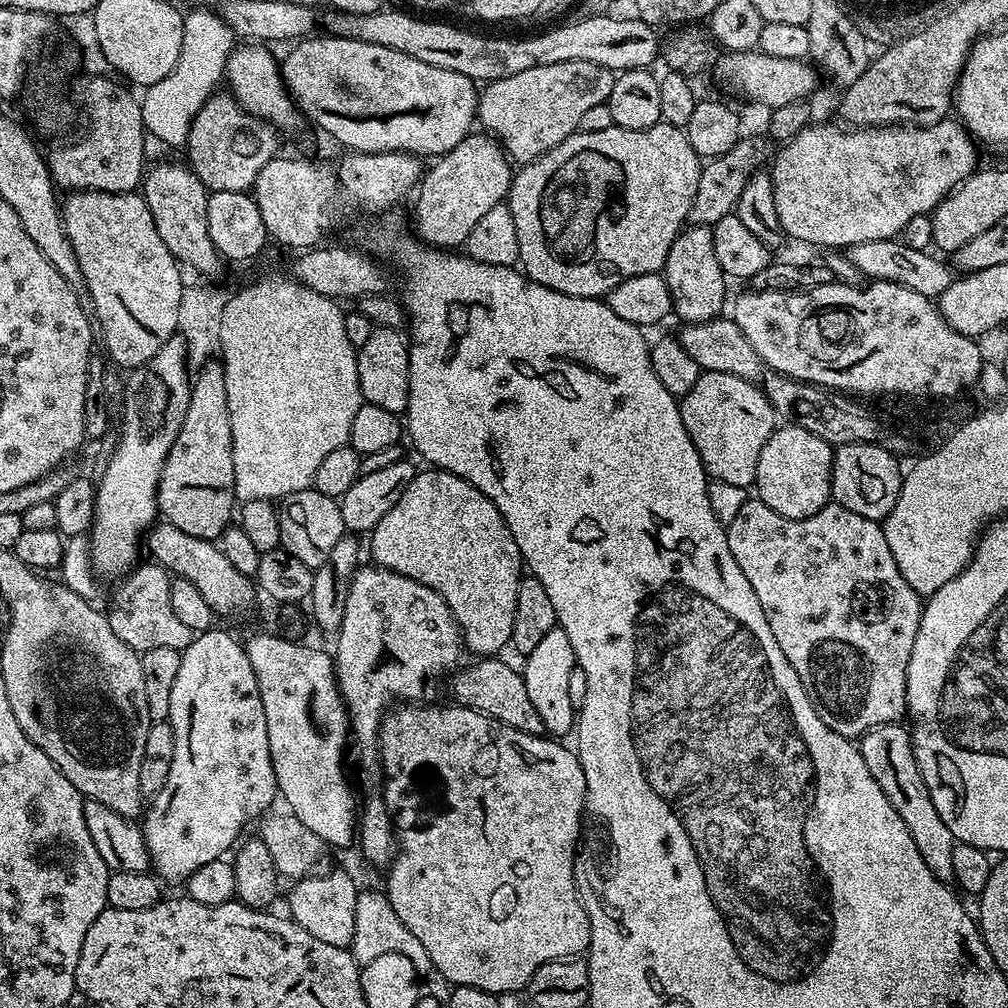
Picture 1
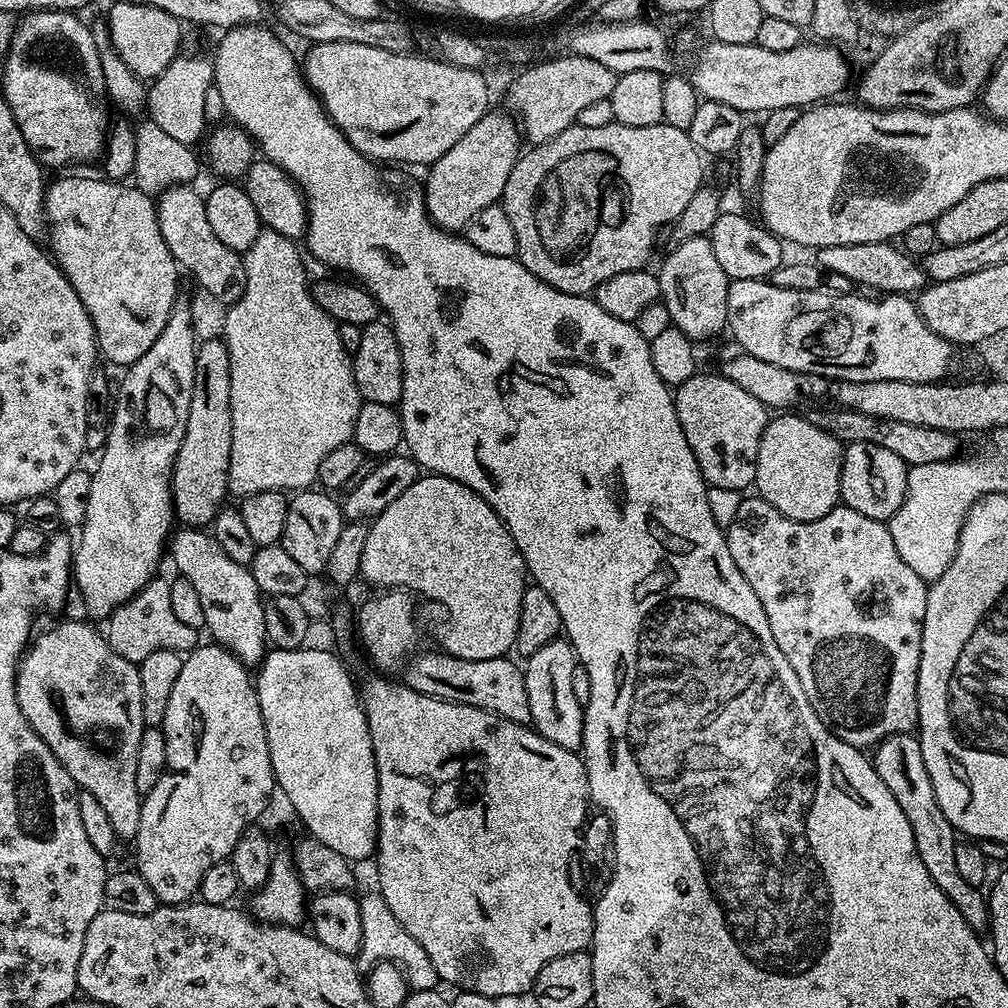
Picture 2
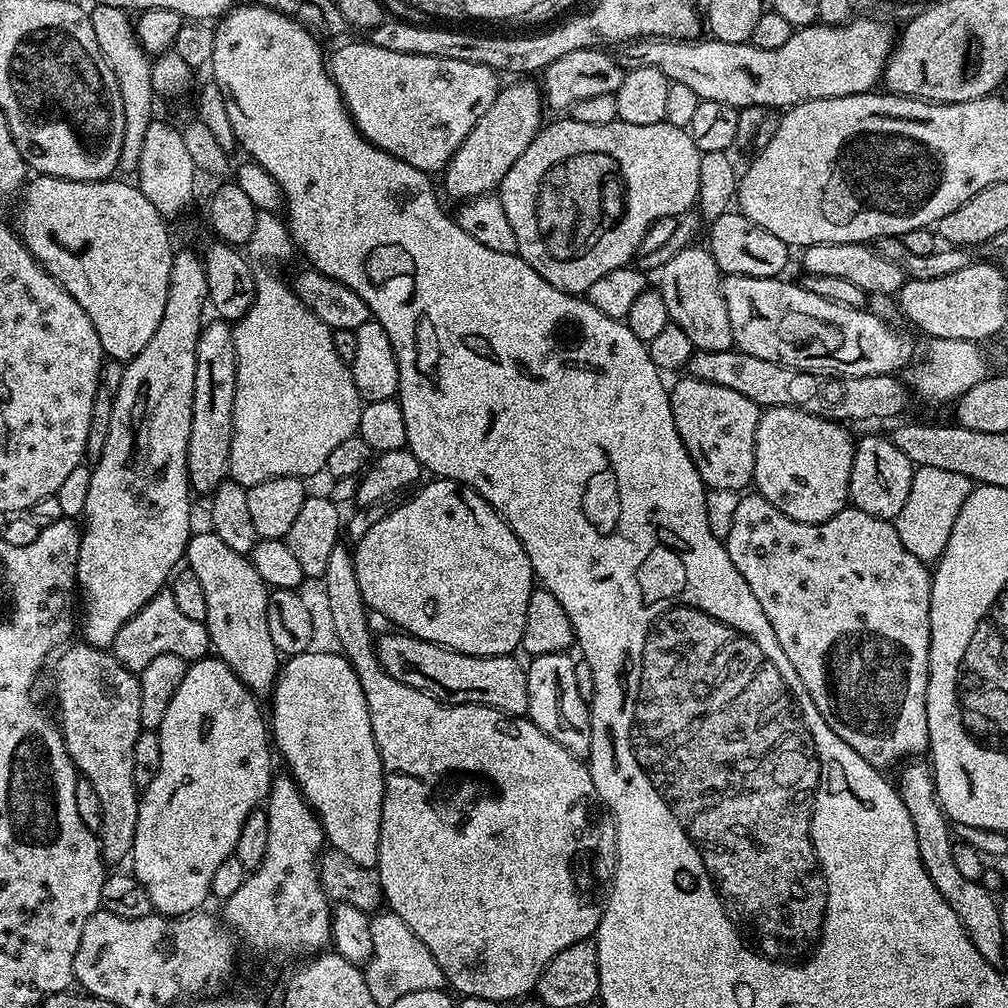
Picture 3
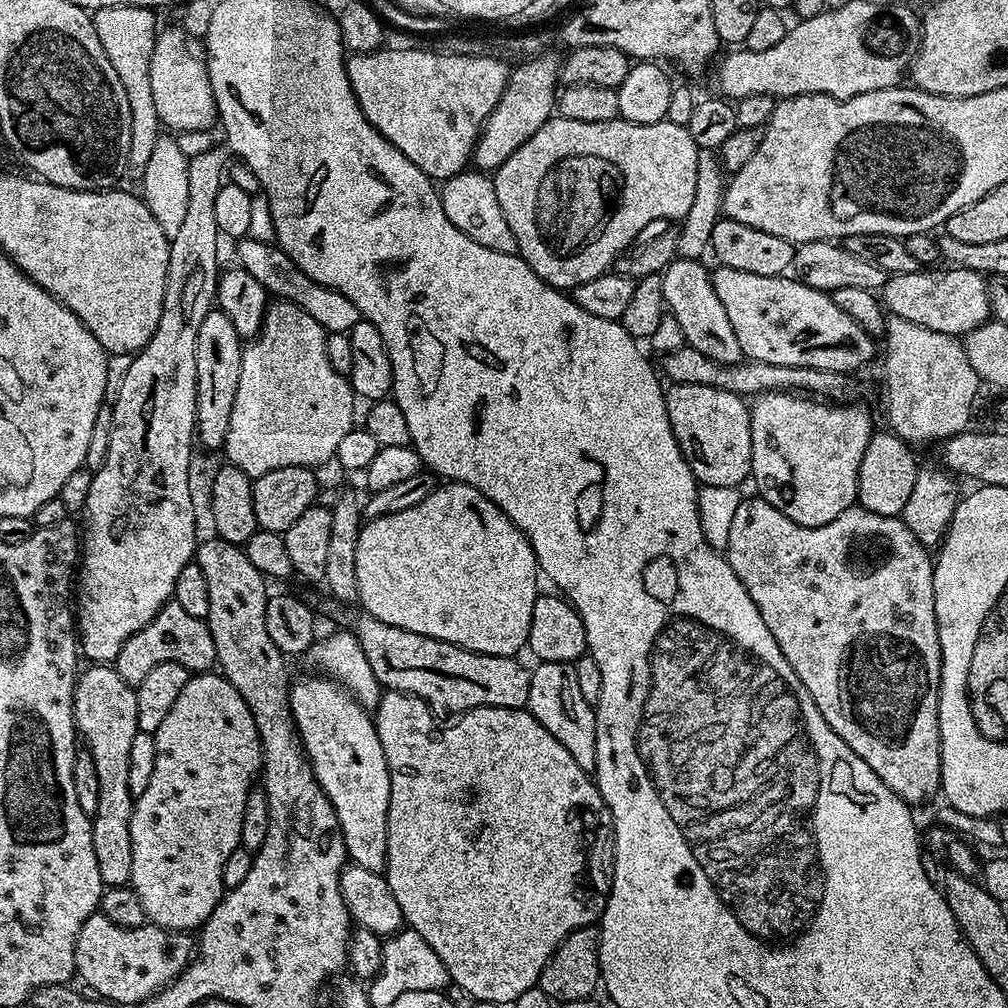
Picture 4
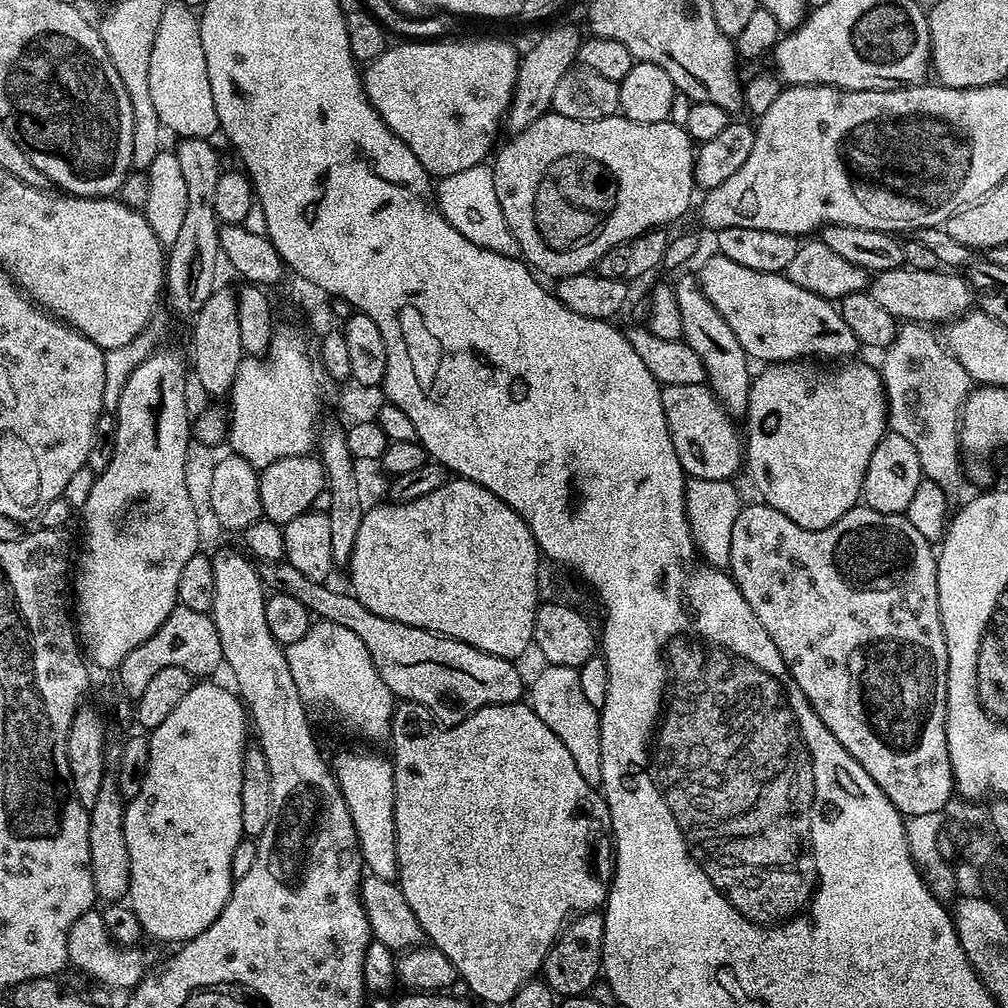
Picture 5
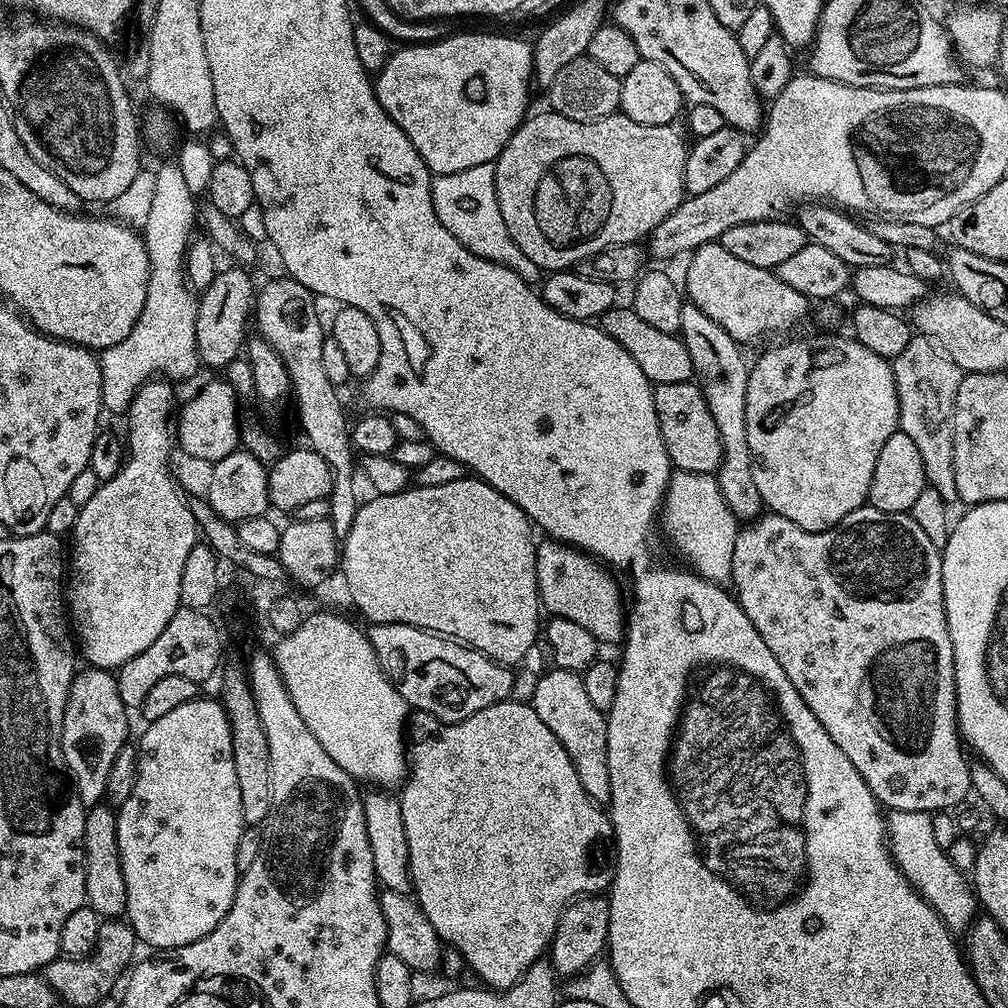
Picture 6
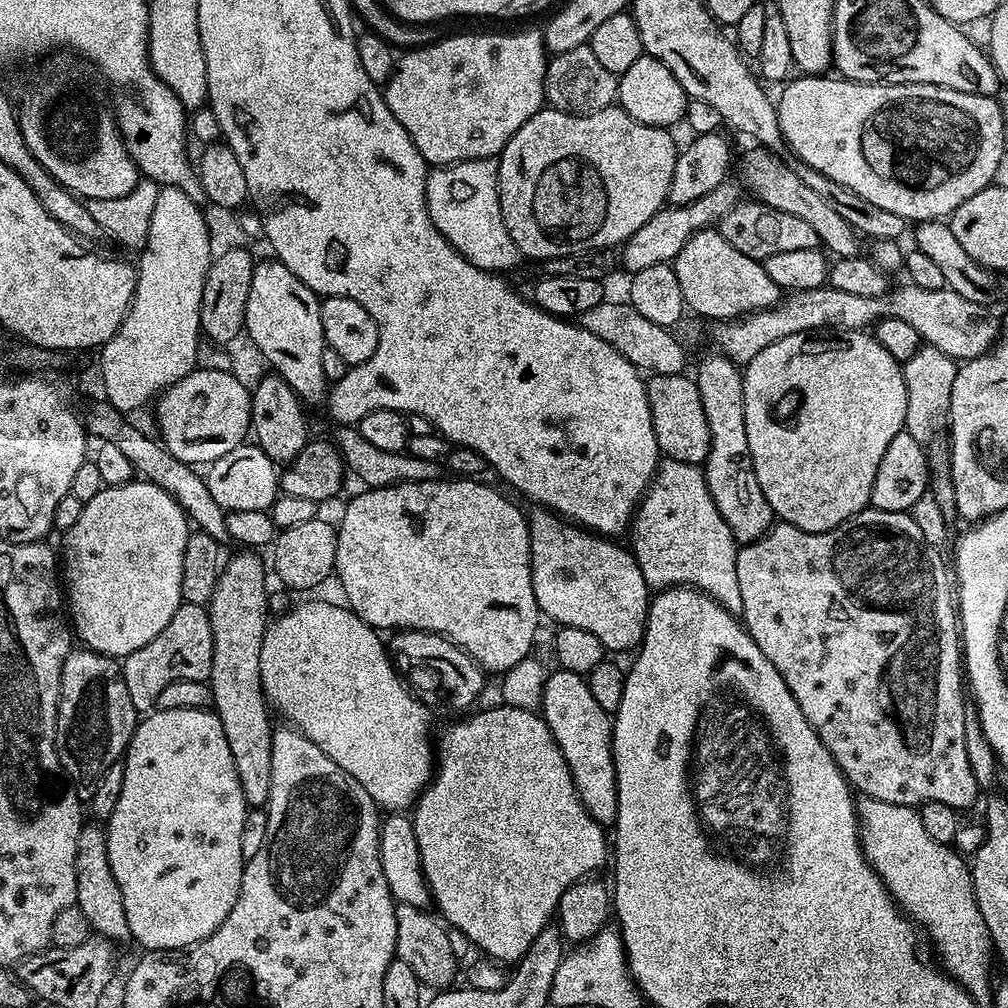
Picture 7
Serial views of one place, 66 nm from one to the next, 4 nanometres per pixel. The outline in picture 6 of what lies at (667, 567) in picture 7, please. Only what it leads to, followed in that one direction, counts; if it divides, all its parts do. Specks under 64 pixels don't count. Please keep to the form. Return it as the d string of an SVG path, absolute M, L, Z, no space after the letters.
M673 471L664 491L658 524L691 571L721 586L731 581L738 521L730 506L726 506L726 498L722 498L722 490L713 473Z

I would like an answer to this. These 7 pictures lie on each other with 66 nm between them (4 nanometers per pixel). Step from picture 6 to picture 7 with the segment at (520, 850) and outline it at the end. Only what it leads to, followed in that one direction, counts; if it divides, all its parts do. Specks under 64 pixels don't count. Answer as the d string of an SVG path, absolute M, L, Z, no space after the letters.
M503 702L497 704L497 708L488 708L485 712L473 711L471 713L473 716L469 720L460 720L441 734L440 744L438 740L438 759L434 764L434 775L428 787L416 799L410 815L414 826L414 838L418 840L420 866L428 883L430 900L434 908L436 904L435 911L442 917L443 923L448 926L453 924L465 941L468 939L474 947L484 951L481 953L487 959L504 966L512 966L524 957L526 950L530 950L530 942L534 942L534 938L538 938L538 934L549 927L550 921L555 917L558 902L570 885L599 873L596 871L607 860L609 863L610 840L609 837L608 840L604 837L605 829L584 809L584 804L578 798L578 790L574 786L570 766L566 758L562 758L562 750L558 742L554 742L550 734L550 726L546 726L543 715L531 708L515 708Z

